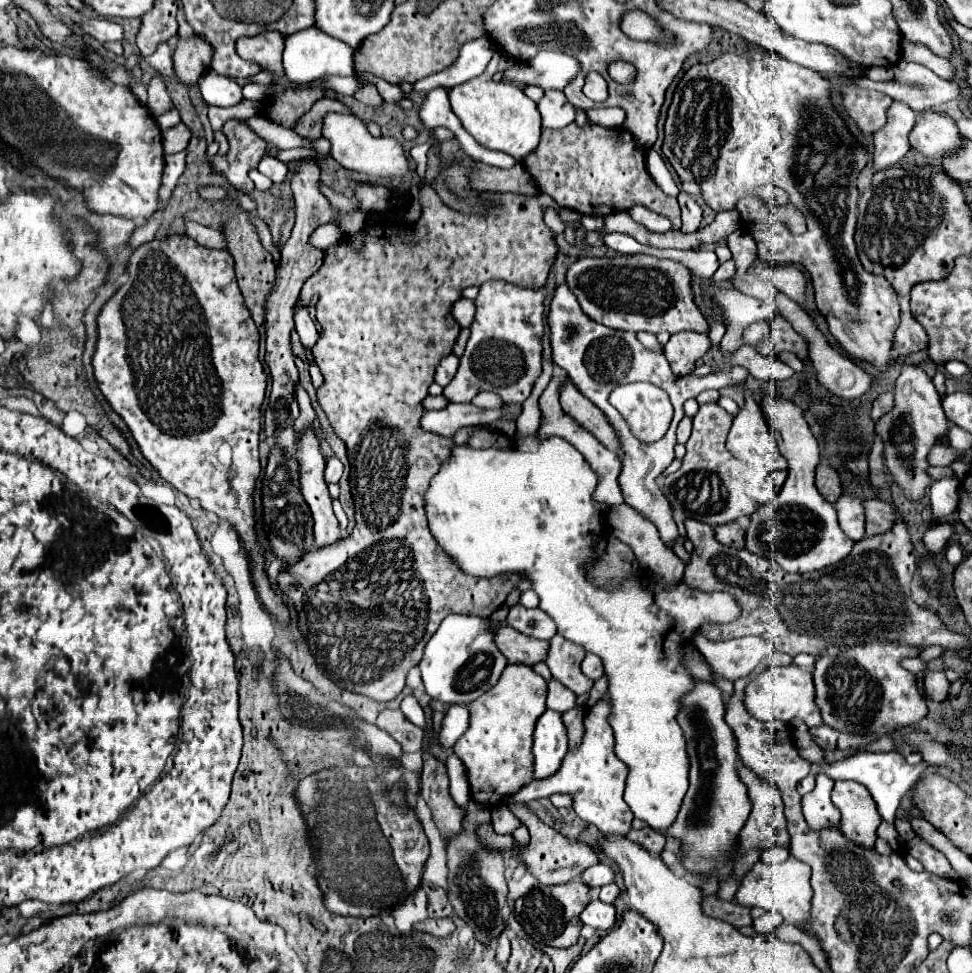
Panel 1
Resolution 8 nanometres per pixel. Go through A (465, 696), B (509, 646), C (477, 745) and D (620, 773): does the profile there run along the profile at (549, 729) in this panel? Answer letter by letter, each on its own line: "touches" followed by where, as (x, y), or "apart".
A: apart
B: apart
C: touches (532, 742)
D: touches (556, 770)

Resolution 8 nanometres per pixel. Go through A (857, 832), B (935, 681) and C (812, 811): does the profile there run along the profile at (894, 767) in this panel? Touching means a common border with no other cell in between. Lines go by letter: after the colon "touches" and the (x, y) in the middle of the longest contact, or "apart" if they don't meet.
A: touches (867, 790)
B: apart
C: touches (825, 774)

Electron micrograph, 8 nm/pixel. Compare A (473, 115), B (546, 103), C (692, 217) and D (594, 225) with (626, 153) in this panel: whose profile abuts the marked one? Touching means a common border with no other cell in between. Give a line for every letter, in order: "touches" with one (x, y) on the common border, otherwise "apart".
A: touches (533, 149)
B: touches (564, 126)
C: touches (679, 212)
D: touches (593, 215)

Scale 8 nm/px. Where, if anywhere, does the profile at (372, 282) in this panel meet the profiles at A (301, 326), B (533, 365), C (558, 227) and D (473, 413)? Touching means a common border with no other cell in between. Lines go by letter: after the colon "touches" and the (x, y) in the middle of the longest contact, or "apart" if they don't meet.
A: touches (316, 342)
B: touches (511, 283)
C: touches (547, 225)
D: touches (431, 431)

